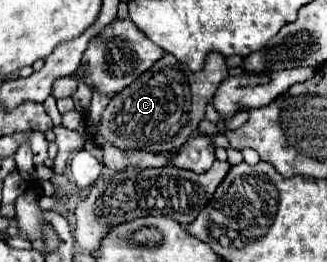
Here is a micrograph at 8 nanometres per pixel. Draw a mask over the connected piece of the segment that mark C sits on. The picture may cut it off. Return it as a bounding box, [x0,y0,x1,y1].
[78,53,228,155]

